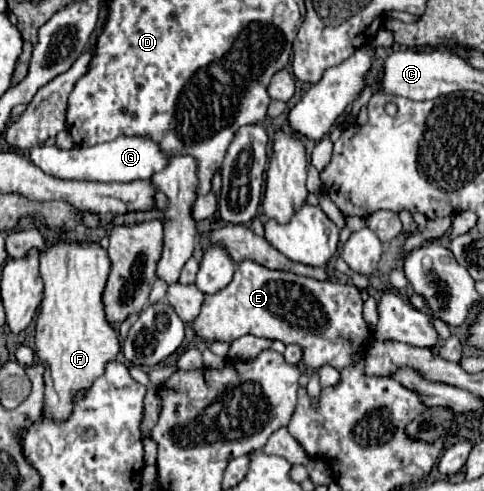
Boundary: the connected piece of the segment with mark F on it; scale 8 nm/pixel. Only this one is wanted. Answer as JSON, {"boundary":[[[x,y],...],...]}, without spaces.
{"boundary":[[[61,233],[53,237],[55,241],[45,241],[45,249],[39,251],[45,289],[35,327],[35,355],[45,365],[45,415],[63,421],[73,409],[77,391],[89,389],[103,375],[105,365],[117,357],[121,345],[105,319],[101,301],[111,267],[107,251],[95,241],[69,243]]]}

